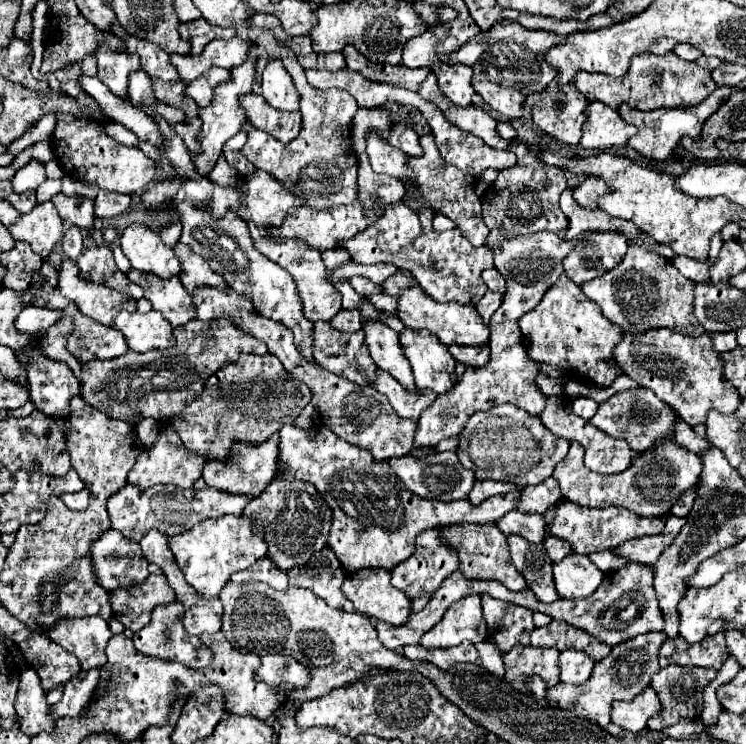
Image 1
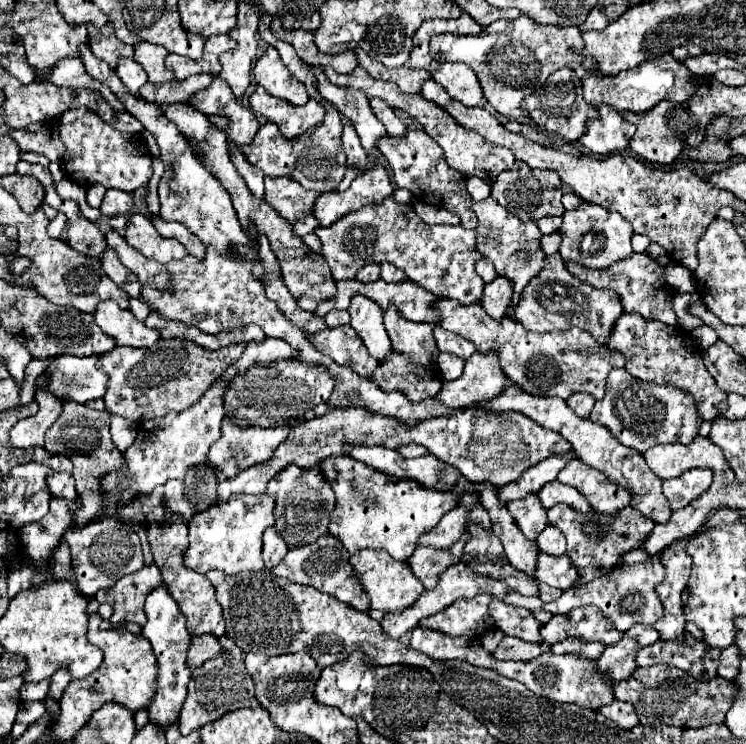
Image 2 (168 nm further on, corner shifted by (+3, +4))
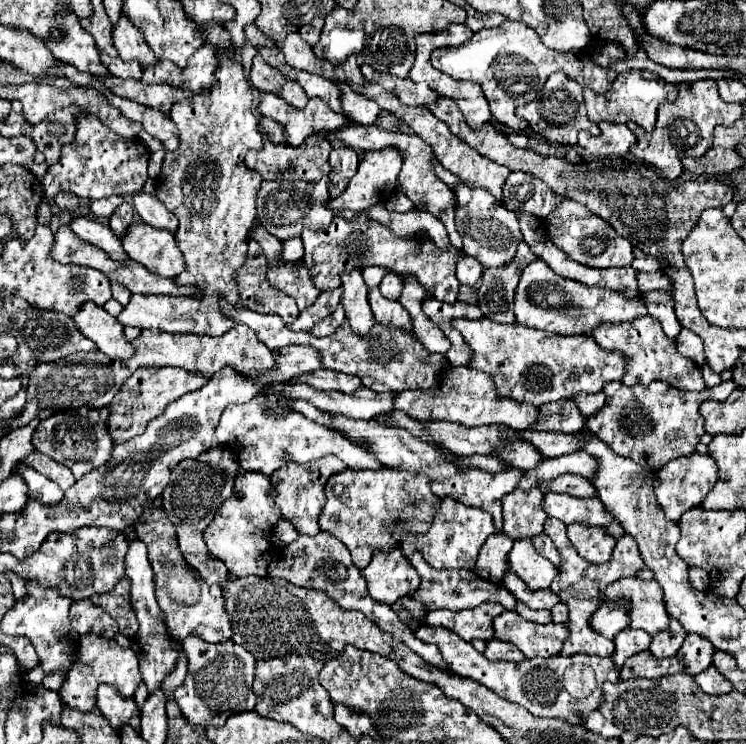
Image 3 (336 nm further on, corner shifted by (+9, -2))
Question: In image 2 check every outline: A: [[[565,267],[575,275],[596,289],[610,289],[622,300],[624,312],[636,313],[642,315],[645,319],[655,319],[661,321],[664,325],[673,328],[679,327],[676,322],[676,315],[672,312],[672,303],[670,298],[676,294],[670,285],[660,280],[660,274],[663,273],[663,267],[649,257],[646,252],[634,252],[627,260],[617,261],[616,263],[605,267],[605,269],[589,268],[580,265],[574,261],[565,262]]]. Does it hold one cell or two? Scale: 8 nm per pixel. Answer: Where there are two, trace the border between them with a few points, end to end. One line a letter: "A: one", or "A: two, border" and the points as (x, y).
A: one

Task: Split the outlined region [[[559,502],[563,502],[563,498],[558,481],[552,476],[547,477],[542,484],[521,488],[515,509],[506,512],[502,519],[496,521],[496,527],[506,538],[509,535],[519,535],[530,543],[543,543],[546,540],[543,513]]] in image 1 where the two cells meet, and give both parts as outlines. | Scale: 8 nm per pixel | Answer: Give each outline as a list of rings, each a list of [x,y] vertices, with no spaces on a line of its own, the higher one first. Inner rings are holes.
[[[547,477],[542,484],[527,485],[521,488],[515,509],[521,513],[543,514],[550,506],[563,502],[558,481],[554,477]]]
[[[513,509],[506,512],[495,524],[506,538],[509,535],[519,535],[534,544],[546,540],[546,522],[543,521],[543,514],[521,513]]]

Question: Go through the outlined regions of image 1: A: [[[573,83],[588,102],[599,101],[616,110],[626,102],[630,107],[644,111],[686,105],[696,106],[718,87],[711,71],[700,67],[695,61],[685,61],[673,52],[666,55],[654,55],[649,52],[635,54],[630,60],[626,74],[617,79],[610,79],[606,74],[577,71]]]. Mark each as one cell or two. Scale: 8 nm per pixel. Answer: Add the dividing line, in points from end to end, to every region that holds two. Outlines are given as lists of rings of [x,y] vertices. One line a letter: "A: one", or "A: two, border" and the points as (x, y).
A: one

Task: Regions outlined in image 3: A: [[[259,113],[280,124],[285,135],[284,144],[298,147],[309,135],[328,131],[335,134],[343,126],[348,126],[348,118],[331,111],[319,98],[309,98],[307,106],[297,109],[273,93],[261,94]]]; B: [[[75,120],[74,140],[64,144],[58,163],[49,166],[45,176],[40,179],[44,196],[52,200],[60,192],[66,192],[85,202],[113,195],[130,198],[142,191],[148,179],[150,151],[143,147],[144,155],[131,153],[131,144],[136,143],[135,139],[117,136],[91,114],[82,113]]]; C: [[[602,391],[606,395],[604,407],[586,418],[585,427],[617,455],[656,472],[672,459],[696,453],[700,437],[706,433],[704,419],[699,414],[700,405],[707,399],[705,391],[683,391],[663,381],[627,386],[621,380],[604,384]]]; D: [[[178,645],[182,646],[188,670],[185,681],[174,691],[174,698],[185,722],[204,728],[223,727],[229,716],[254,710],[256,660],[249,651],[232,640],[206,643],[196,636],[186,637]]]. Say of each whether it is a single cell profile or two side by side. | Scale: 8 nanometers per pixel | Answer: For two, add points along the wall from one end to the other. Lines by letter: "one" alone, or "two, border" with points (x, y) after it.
A: one
B: one
C: one
D: one

